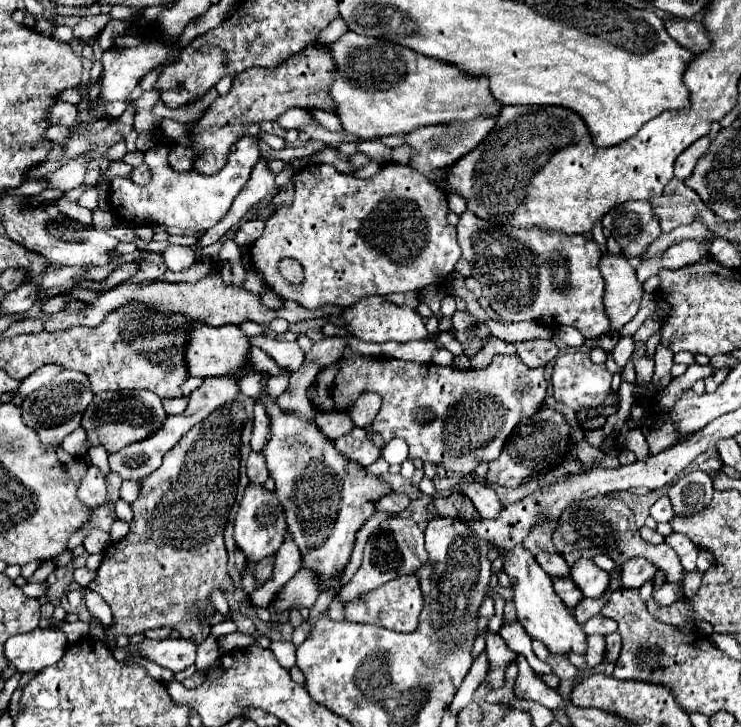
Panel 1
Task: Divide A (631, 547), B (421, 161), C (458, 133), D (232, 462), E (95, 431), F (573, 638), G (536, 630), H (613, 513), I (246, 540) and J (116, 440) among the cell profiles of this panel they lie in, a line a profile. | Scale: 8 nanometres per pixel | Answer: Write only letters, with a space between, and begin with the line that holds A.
A H
B C
D
E J
F G
I

